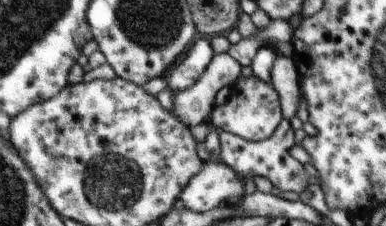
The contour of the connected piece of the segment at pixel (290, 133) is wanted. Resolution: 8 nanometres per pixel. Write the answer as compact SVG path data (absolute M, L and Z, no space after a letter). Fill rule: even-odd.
M282 120L276 131L262 141L248 141L240 136L219 131L219 146L221 147L220 159L237 174L242 174L243 179L254 176L268 178L274 185L275 191L302 193L308 186L307 180L313 174L308 166L304 166L290 155L290 150L295 146L295 132L290 126L290 121Z

